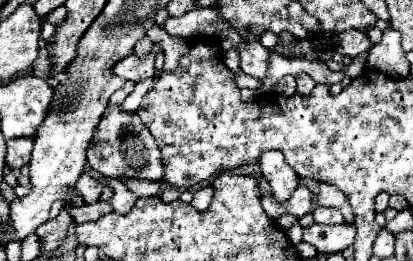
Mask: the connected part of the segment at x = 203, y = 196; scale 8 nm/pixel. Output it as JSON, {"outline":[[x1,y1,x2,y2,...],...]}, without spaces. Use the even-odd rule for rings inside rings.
{"outline":[[206,185,206,187,202,187,202,189,198,189,198,191,194,193,194,199,192,199,192,205,194,205,196,209,204,211,204,209,208,209,208,205,212,203,212,195,214,195,212,187,210,187,210,185]]}

